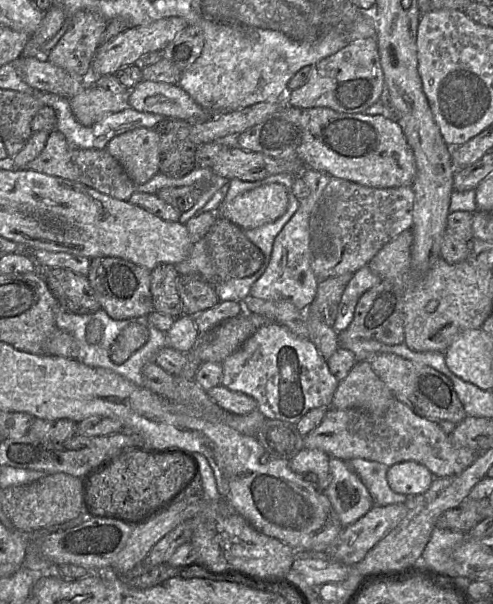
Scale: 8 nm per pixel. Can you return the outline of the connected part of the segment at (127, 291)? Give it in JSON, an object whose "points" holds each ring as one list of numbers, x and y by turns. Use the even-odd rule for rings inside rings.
{"points":[[96,257,90,259,86,278,101,309,114,320,127,320,148,316,153,310,150,292,150,271,118,257]]}

